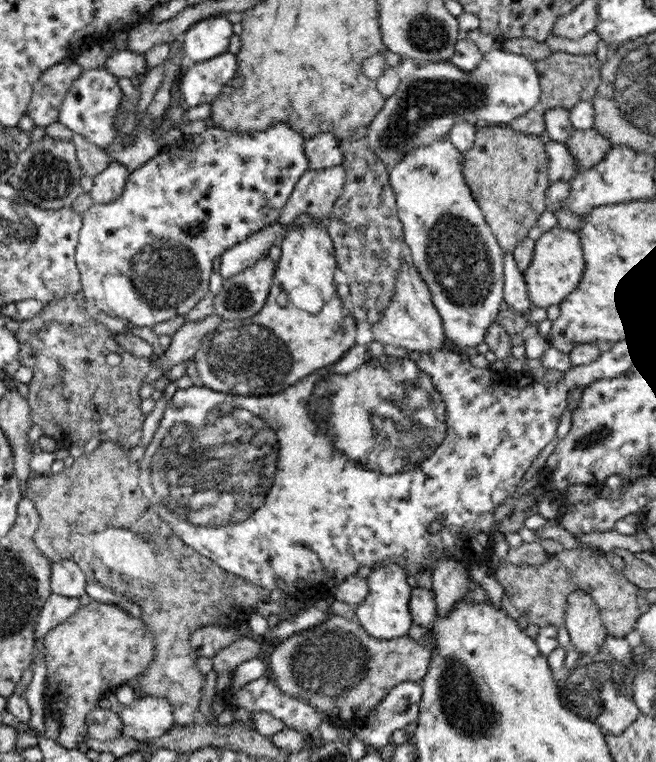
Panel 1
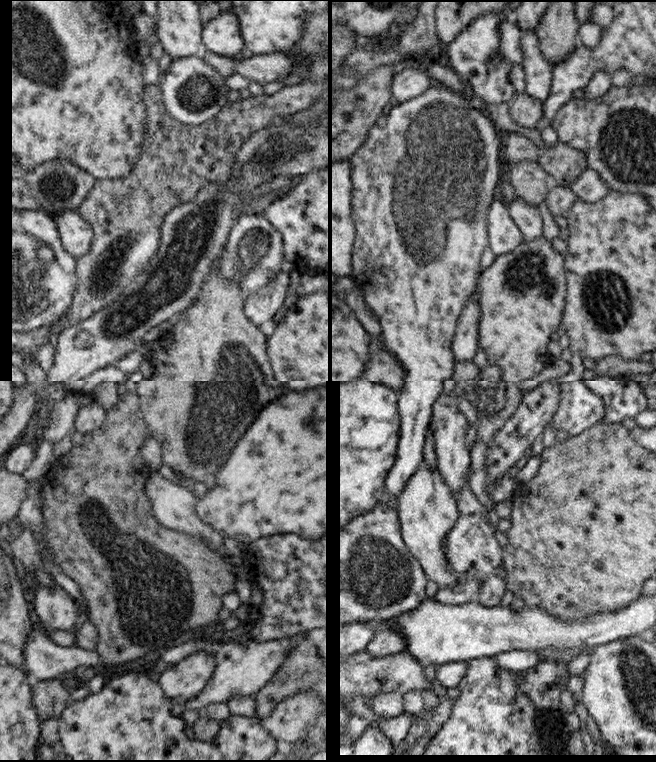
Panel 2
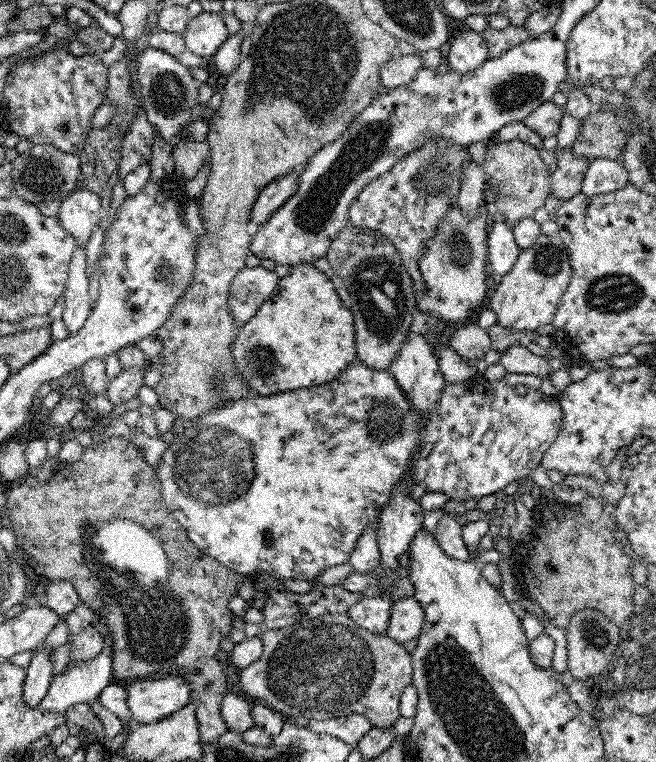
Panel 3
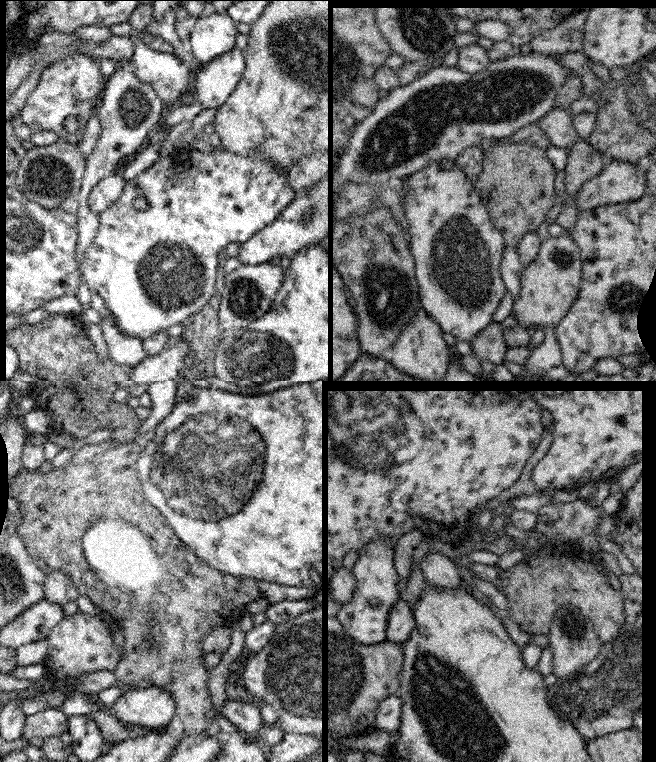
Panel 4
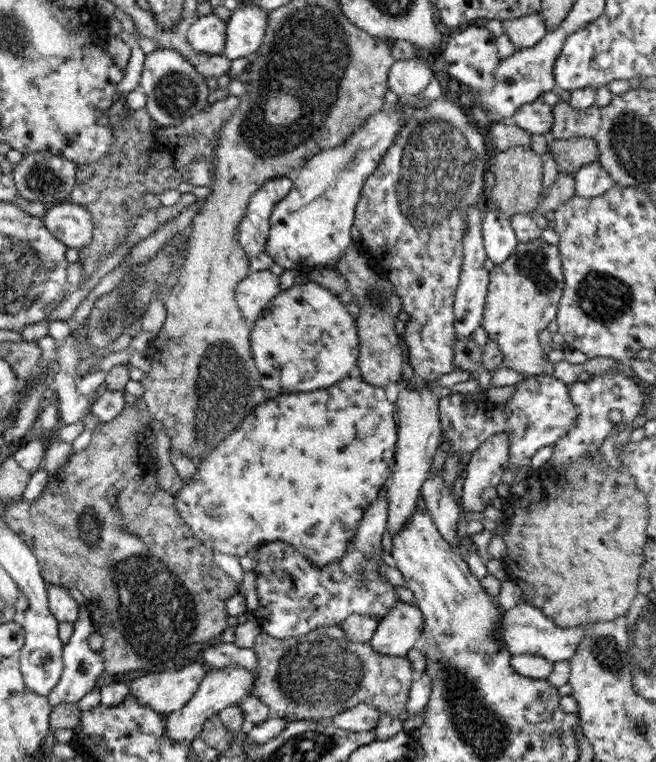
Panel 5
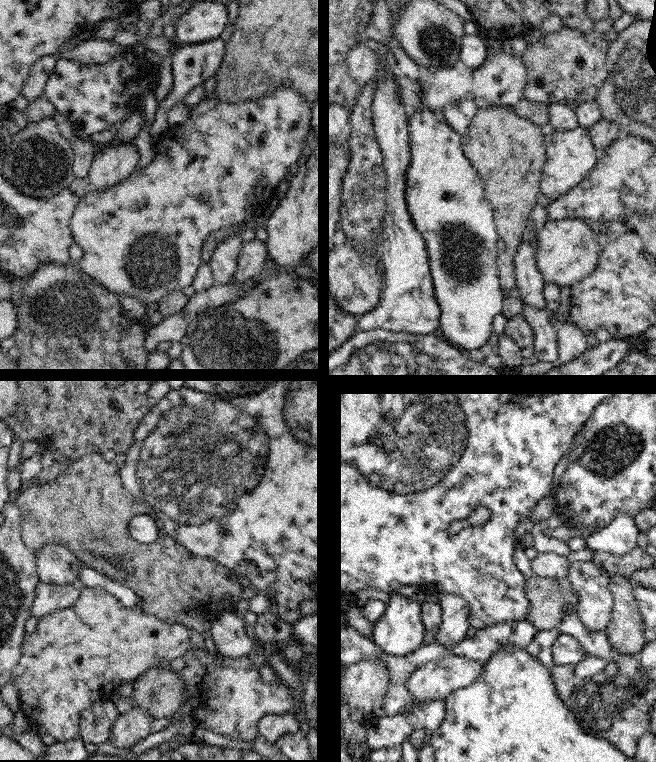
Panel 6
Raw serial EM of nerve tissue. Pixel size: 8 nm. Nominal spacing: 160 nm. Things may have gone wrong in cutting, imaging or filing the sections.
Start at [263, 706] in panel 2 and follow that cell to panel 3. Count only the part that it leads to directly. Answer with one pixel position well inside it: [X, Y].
[326, 668]

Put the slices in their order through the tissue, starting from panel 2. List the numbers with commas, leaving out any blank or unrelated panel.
2, 5, 3, 4, 1, 6

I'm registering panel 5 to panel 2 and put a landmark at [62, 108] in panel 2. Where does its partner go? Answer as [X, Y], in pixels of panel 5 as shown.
[51, 107]

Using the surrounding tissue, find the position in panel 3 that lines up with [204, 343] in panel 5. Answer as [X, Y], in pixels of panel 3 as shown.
[204, 343]

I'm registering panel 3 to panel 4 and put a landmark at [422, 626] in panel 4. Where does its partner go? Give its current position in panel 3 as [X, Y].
[437, 616]

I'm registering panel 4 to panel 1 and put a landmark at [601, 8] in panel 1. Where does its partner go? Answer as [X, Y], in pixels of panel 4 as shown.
[606, 16]

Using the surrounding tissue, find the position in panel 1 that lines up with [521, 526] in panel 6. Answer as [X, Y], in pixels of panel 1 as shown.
[509, 513]

